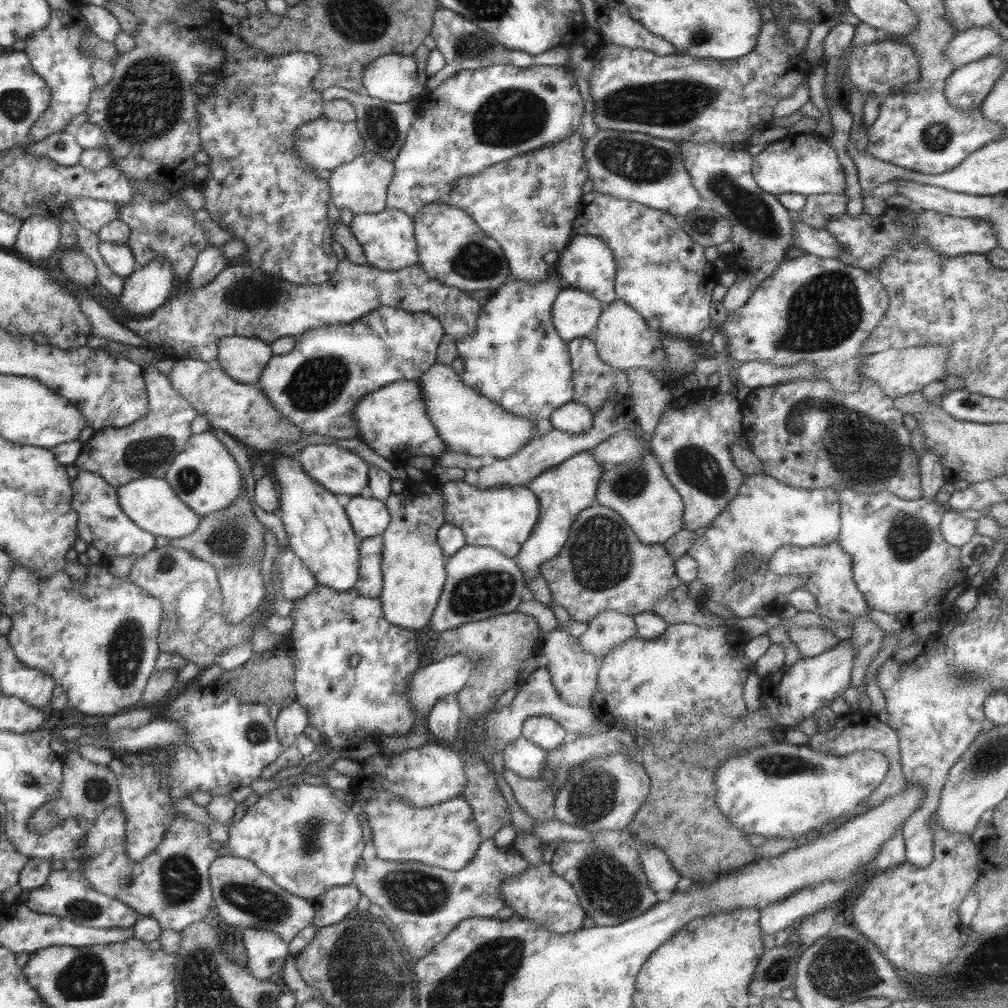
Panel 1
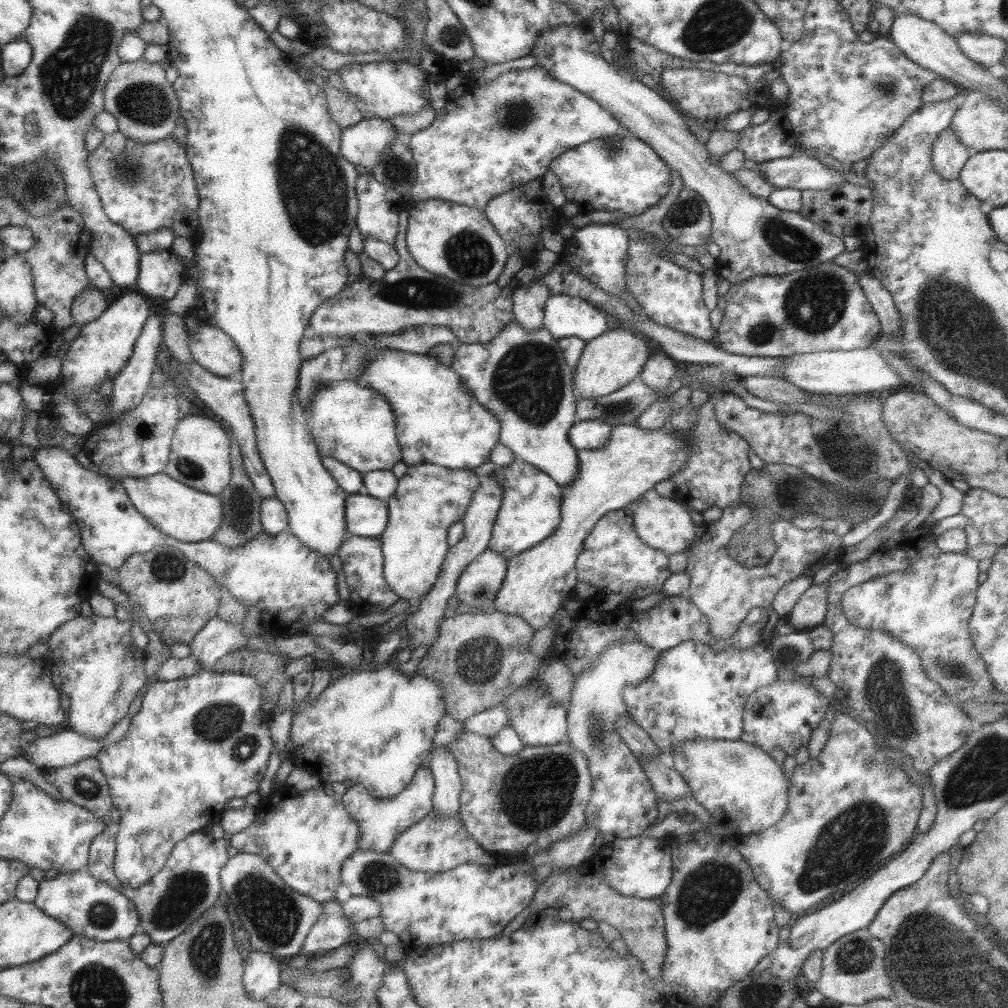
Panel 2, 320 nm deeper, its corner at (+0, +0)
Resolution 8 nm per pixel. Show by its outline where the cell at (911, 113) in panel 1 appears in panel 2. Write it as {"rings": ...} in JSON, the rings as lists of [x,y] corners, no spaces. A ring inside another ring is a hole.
{"rings":[[[950,127],[935,137],[931,152],[931,168],[945,180],[957,179],[963,163],[969,157],[967,149]]]}

